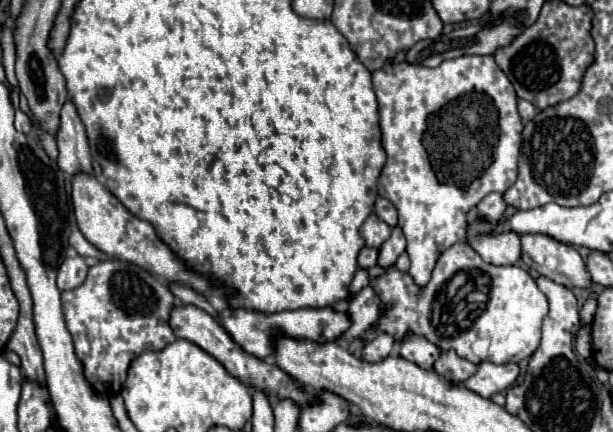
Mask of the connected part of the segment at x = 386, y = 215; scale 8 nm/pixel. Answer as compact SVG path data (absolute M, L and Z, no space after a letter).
M377 197L377 201L375 201L375 213L389 227L395 227L397 225L397 211L395 211L395 207L393 207L393 203L389 199Z

